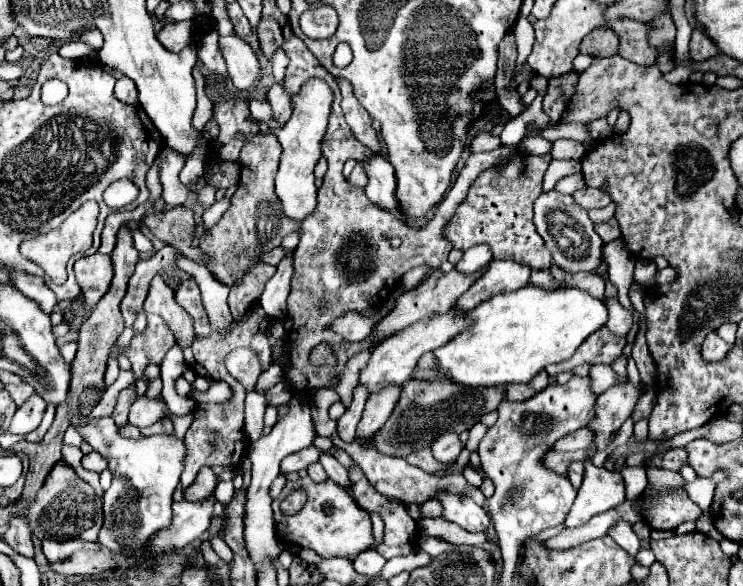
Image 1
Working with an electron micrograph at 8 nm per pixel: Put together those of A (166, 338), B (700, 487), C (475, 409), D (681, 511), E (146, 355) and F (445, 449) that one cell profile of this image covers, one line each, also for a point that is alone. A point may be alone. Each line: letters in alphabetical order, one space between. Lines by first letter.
A E
B
C
D
F

